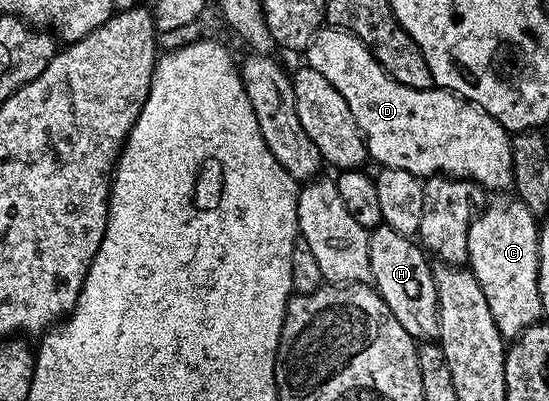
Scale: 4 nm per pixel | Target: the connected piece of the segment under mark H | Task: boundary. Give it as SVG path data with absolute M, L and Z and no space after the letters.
M379 226L373 229L368 236L368 262L370 263L372 287L380 294L380 298L384 298L388 310L392 310L392 318L396 318L396 322L400 322L400 326L404 326L404 330L408 330L408 334L415 342L437 341L440 330L438 291L434 281L434 270L427 253L411 237L396 234L396 230Z

